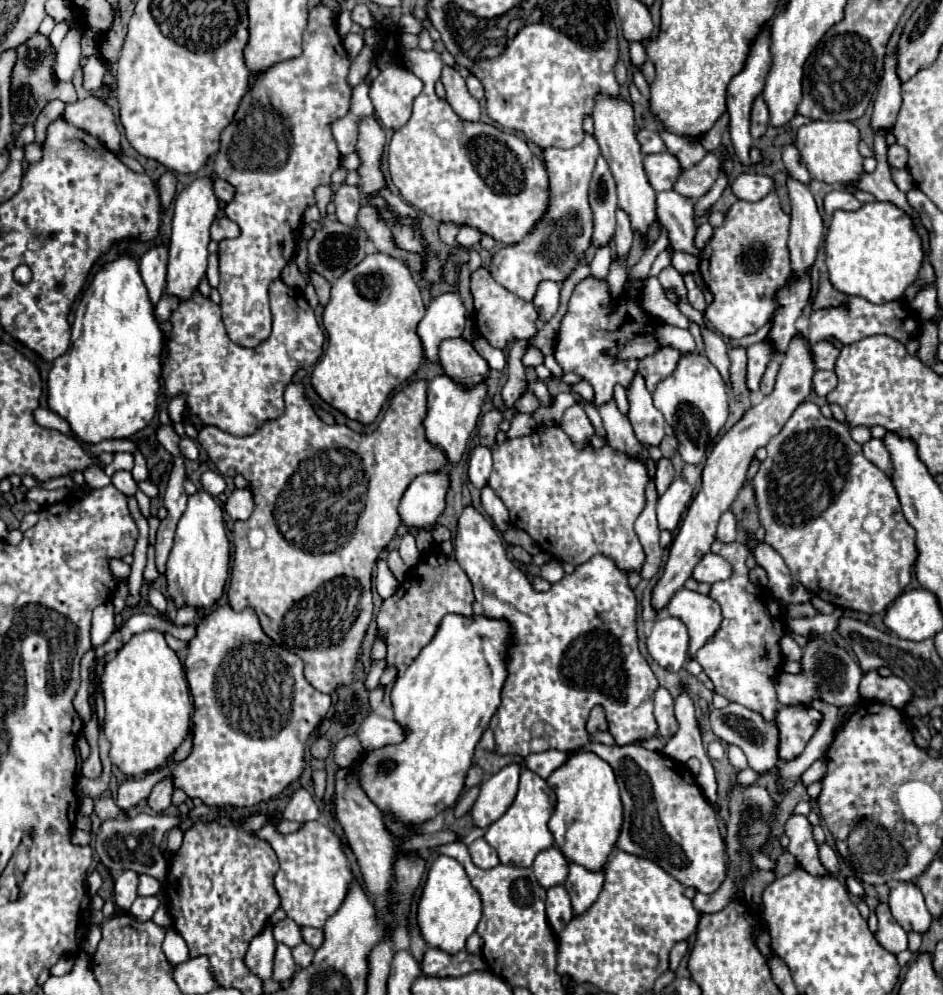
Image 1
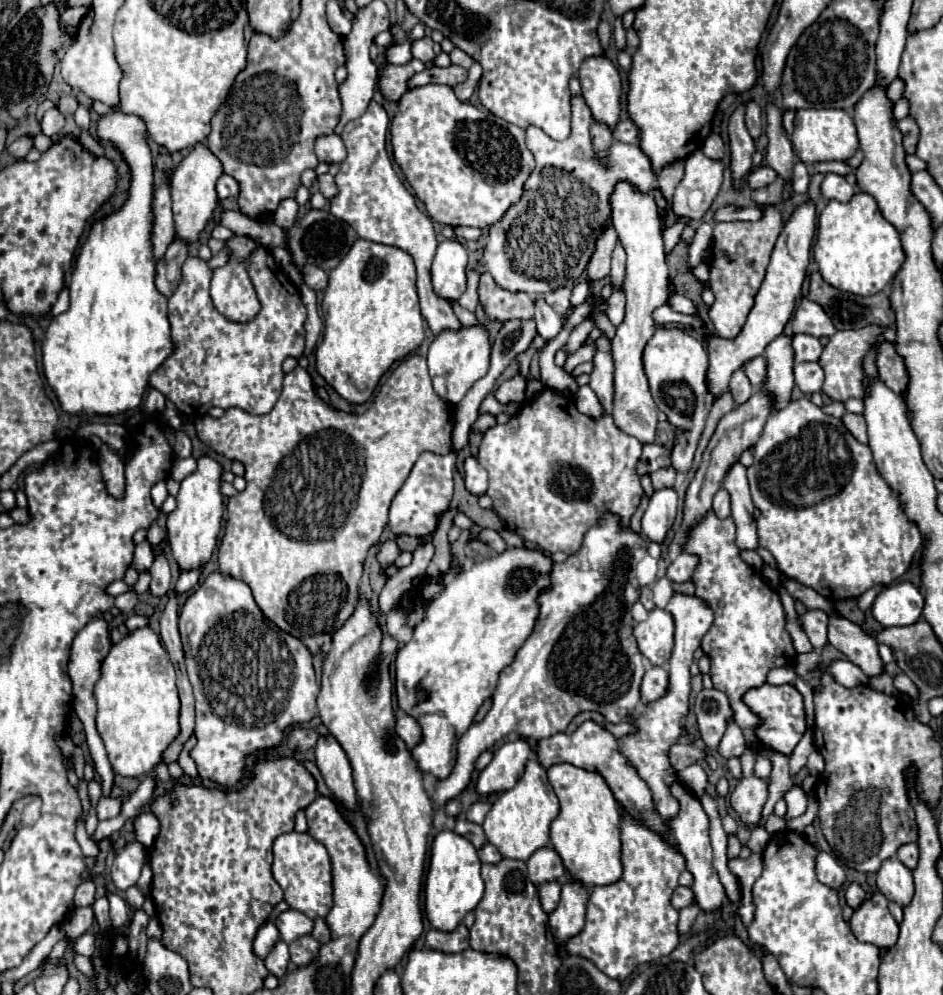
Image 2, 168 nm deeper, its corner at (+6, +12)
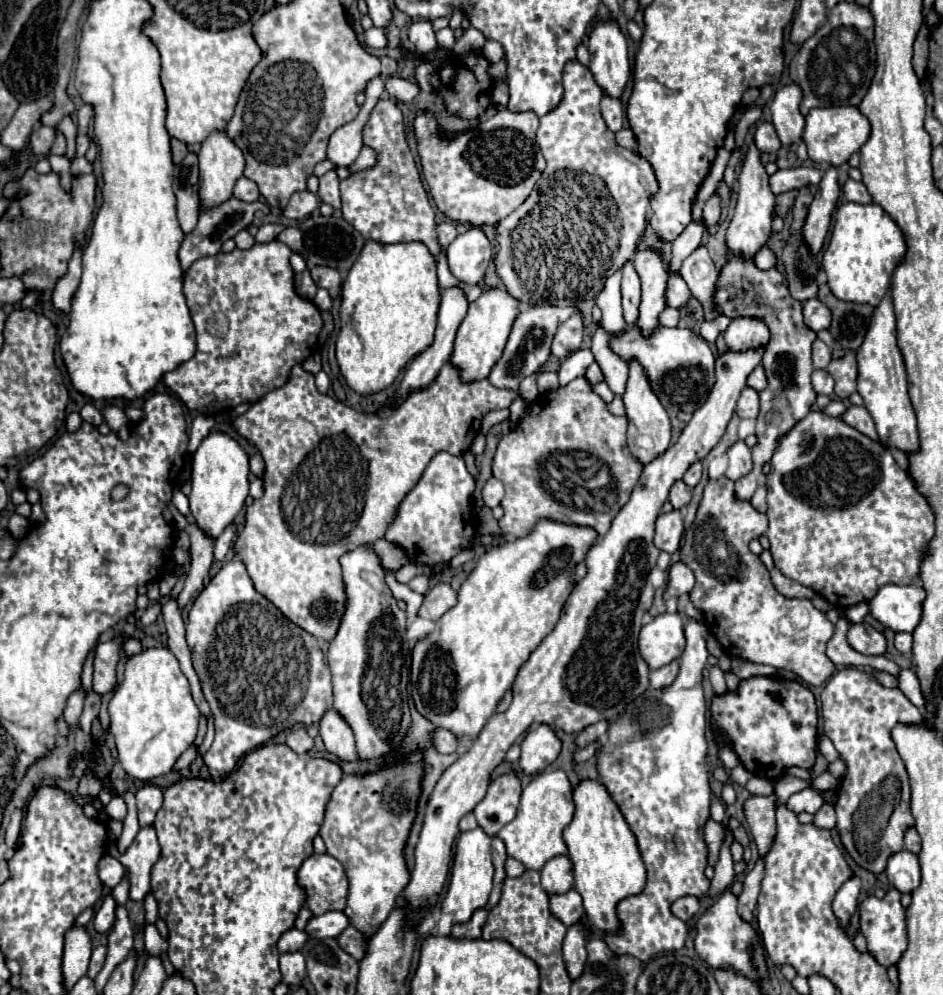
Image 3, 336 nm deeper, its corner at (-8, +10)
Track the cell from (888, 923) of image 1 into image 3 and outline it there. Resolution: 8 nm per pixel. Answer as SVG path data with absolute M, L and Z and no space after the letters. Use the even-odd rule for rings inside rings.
M896 888L888 890L884 898L868 896L860 904L860 930L868 942L868 952L876 958L876 962L884 968L896 966L902 952L906 950L906 922L904 922L904 908L900 904L900 892Z

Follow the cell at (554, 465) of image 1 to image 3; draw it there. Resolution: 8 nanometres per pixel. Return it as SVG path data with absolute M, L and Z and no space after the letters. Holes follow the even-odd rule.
M576 378L568 386L548 394L540 394L530 404L530 412L518 422L518 426L500 438L494 456L494 476L502 480L506 496L502 500L504 516L500 520L502 534L508 538L520 538L532 530L540 518L550 518L566 524L590 526L604 536L612 524L612 504L626 504L642 468L640 462L628 454L624 416L608 412L606 402L592 390L586 378Z

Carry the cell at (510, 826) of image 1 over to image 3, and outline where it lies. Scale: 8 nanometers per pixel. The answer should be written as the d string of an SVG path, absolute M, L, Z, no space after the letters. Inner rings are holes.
M562 770L542 772L534 776L532 782L524 788L516 818L498 832L498 838L506 844L508 856L516 858L530 870L540 870L550 858L568 854L566 842L562 840L562 830L572 822L572 816L574 802L568 776Z

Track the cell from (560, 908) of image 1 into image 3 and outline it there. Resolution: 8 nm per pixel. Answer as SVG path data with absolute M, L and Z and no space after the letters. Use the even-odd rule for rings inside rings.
M568 890L564 894L550 896L550 912L568 928L578 924L584 918L584 906L580 894L576 890Z

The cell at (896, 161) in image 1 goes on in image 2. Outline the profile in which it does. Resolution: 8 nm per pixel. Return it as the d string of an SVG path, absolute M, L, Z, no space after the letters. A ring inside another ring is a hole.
M904 118L904 120L898 122L898 130L902 132L902 144L904 144L904 150L906 150L908 154L914 154L916 142L918 142L918 126L914 124L914 120Z

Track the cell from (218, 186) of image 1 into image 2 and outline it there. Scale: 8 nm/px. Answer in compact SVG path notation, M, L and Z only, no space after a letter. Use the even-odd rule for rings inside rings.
M222 174L218 184L216 184L216 192L220 198L230 198L230 196L236 196L238 194L238 182L228 176L228 174Z

